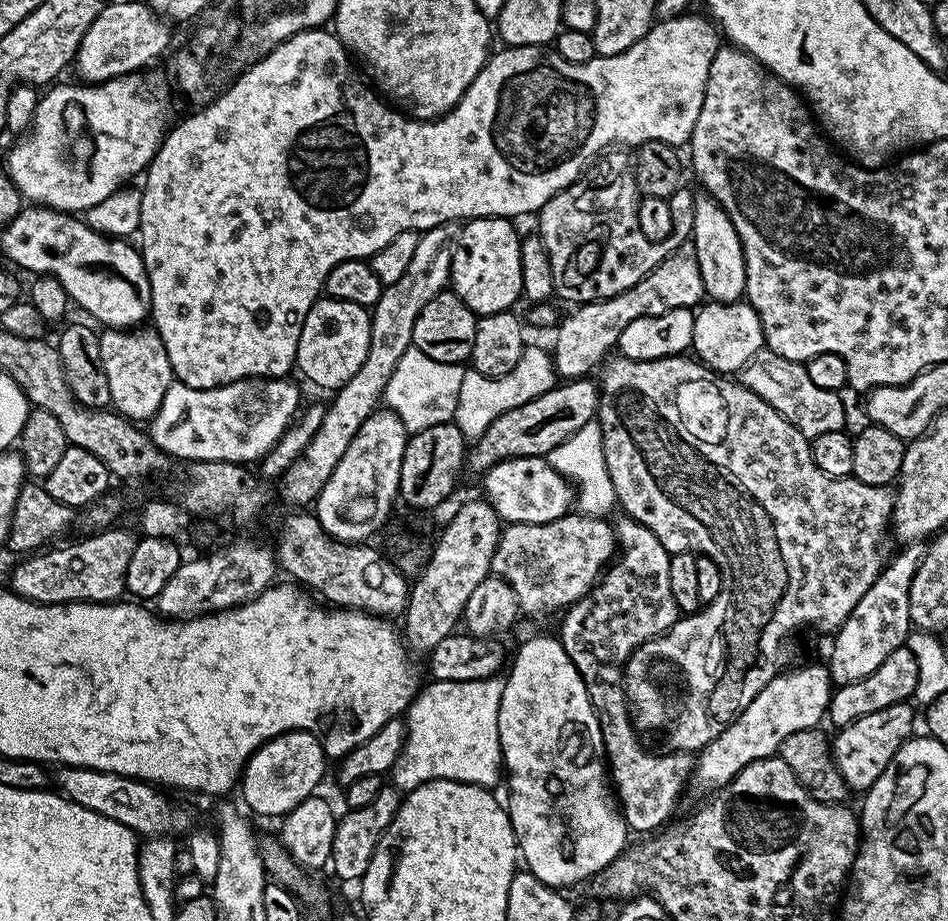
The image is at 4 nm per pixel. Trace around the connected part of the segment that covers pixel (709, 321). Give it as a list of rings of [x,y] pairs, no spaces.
[[[704,302],[699,305],[691,351],[705,368],[712,369],[716,374],[739,373],[740,369],[746,366],[746,362],[750,362],[750,358],[754,358],[754,354],[758,354],[762,347],[765,347],[764,331],[751,304]]]

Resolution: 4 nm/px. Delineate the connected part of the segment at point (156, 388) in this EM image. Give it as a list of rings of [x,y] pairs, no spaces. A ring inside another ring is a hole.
[[[137,326],[131,330],[109,328],[101,331],[99,338],[102,370],[106,370],[106,382],[110,382],[111,407],[133,422],[151,421],[153,414],[162,406],[165,390],[174,383],[170,358],[166,358],[162,338],[148,326]]]

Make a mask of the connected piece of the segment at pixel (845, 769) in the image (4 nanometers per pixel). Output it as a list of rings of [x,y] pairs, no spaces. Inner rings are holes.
[[[905,702],[886,706],[886,710],[874,710],[874,714],[866,714],[866,718],[858,718],[858,722],[850,722],[835,733],[836,740],[834,736],[830,744],[832,761],[853,793],[867,793],[878,782],[878,774],[890,766],[890,758],[898,754],[907,740],[913,739],[912,727],[918,724],[918,716],[912,713],[911,707],[911,703]]]

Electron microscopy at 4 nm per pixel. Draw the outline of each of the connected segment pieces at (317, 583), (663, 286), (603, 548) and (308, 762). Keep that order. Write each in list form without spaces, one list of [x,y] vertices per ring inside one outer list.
[[[311,511],[289,512],[292,513],[281,522],[280,533],[274,543],[276,562],[279,571],[288,575],[285,577],[313,593],[321,592],[329,605],[353,608],[356,612],[370,612],[385,618],[403,617],[408,606],[410,584],[405,573],[389,557],[387,560],[378,549],[371,548],[373,545],[368,542],[345,544],[333,540],[324,533]]]
[[[691,242],[680,244],[662,263],[654,266],[654,270],[646,274],[646,278],[630,286],[630,290],[605,300],[591,300],[588,304],[573,307],[572,313],[555,325],[556,345],[550,348],[550,355],[557,377],[587,377],[591,373],[588,371],[601,365],[609,353],[619,345],[622,330],[626,330],[626,326],[630,326],[634,318],[666,314],[666,310],[679,308],[695,309],[701,300],[702,289],[696,251]]]
[[[569,514],[545,524],[507,525],[494,550],[492,572],[515,590],[523,611],[552,612],[581,600],[613,563],[617,552],[616,533],[607,519]]]
[[[296,729],[292,732],[284,732],[268,740],[248,760],[241,777],[240,791],[244,796],[247,806],[260,816],[276,816],[282,818],[286,813],[298,806],[298,803],[309,799],[320,784],[325,772],[328,757],[322,750],[321,742],[312,732],[304,729]]]

